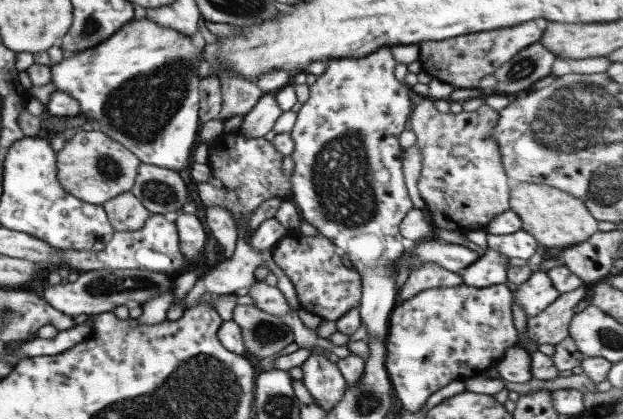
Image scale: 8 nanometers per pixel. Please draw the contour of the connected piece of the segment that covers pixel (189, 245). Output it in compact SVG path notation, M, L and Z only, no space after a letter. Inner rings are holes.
M180 213L176 220L176 228L180 239L181 253L187 258L198 257L203 251L207 233L203 223L195 216L195 214Z

